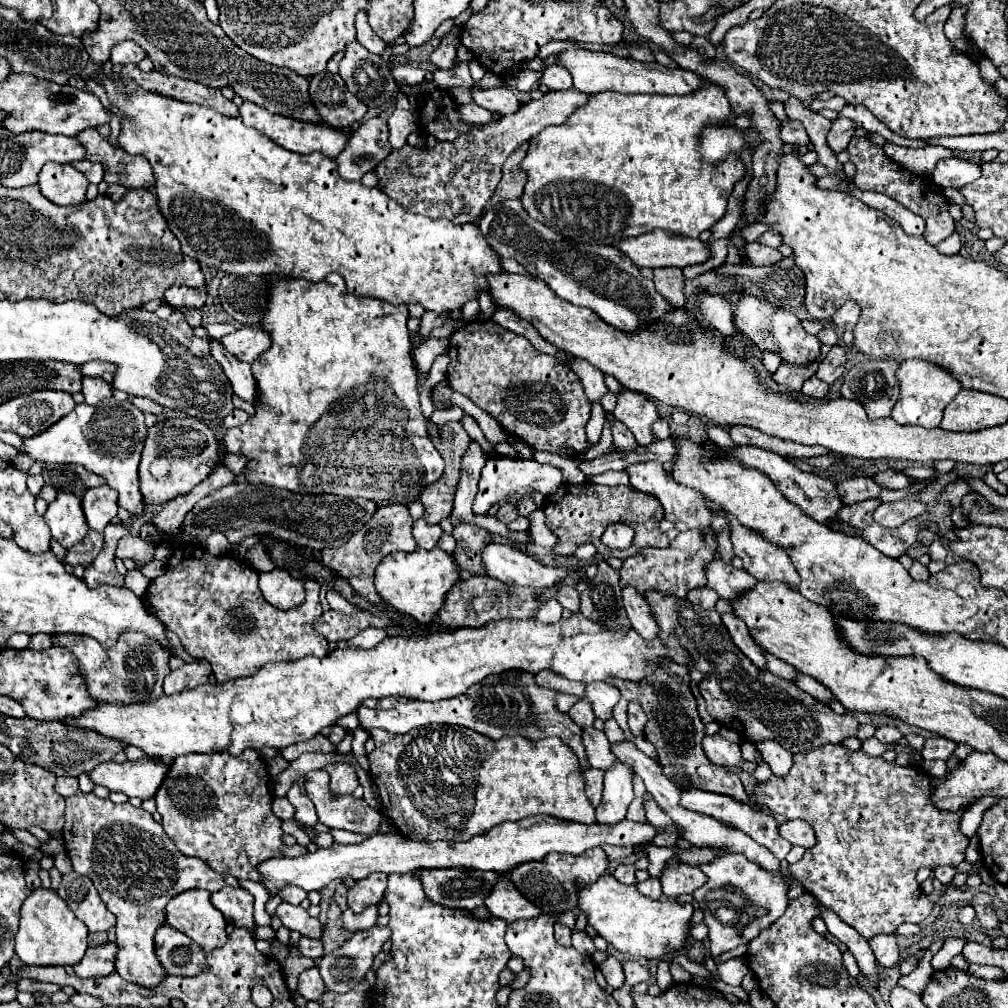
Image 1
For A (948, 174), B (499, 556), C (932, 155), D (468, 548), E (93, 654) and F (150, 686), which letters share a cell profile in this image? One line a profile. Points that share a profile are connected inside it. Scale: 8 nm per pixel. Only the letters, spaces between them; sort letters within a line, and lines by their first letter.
A
B
C
D
E F

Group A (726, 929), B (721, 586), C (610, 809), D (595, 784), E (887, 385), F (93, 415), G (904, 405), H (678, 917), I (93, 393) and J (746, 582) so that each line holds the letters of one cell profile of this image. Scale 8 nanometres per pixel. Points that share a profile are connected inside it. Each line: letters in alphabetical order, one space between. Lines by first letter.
A
B J
C
D
E
F
G
H
I

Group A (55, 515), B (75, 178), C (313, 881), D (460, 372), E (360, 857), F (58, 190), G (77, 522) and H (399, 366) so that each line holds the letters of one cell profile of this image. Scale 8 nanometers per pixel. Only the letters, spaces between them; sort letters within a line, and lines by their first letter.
A G
B F
C E
D
H

